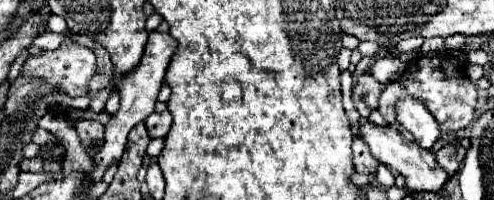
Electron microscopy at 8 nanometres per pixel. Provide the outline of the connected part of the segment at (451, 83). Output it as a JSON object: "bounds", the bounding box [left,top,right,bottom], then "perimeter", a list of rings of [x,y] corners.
{"bounds":[380,55,476,133],"perimeter":[[[434,55],[434,57],[418,57],[414,63],[406,65],[406,71],[400,75],[400,79],[386,85],[386,89],[380,95],[380,113],[392,125],[396,121],[396,101],[402,97],[414,97],[420,99],[428,111],[434,115],[434,119],[440,125],[440,133],[456,133],[474,123],[474,107],[476,107],[476,85],[468,79],[466,67],[458,65],[450,59],[450,55]]]}

